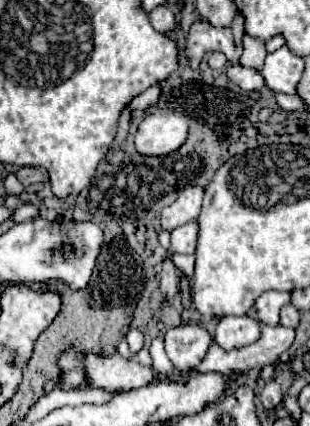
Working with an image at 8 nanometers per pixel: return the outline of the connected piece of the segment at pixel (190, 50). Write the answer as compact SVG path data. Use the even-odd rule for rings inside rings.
M209 22L193 24L185 46L185 54L187 58L191 58L191 68L197 68L203 54L209 50L219 50L227 56L231 64L237 64L243 46L235 44L231 28L213 28Z

